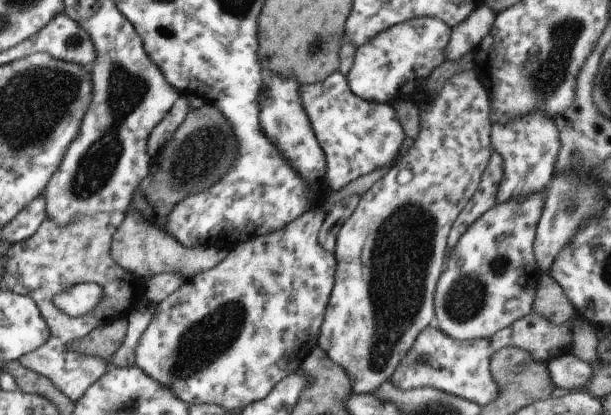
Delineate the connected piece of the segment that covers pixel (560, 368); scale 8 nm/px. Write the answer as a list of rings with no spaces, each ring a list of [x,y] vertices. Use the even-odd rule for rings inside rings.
[[[572,354],[551,358],[547,364],[549,378],[554,388],[575,390],[585,385],[591,377],[591,366]]]

